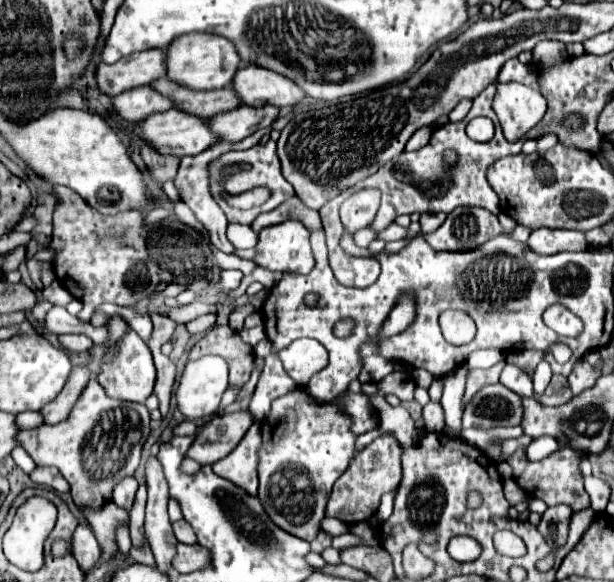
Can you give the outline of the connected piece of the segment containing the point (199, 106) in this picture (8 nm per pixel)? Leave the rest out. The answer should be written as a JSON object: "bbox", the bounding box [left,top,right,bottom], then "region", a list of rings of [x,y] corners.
{"bbox":[149,78,239,116],"region":[[[167,78],[153,80],[149,84],[155,92],[173,98],[175,108],[181,112],[189,112],[193,116],[215,116],[219,112],[229,112],[239,106],[239,96],[231,88],[221,88],[221,90],[209,90],[209,92],[199,92],[199,90],[189,90],[183,88]]]}

